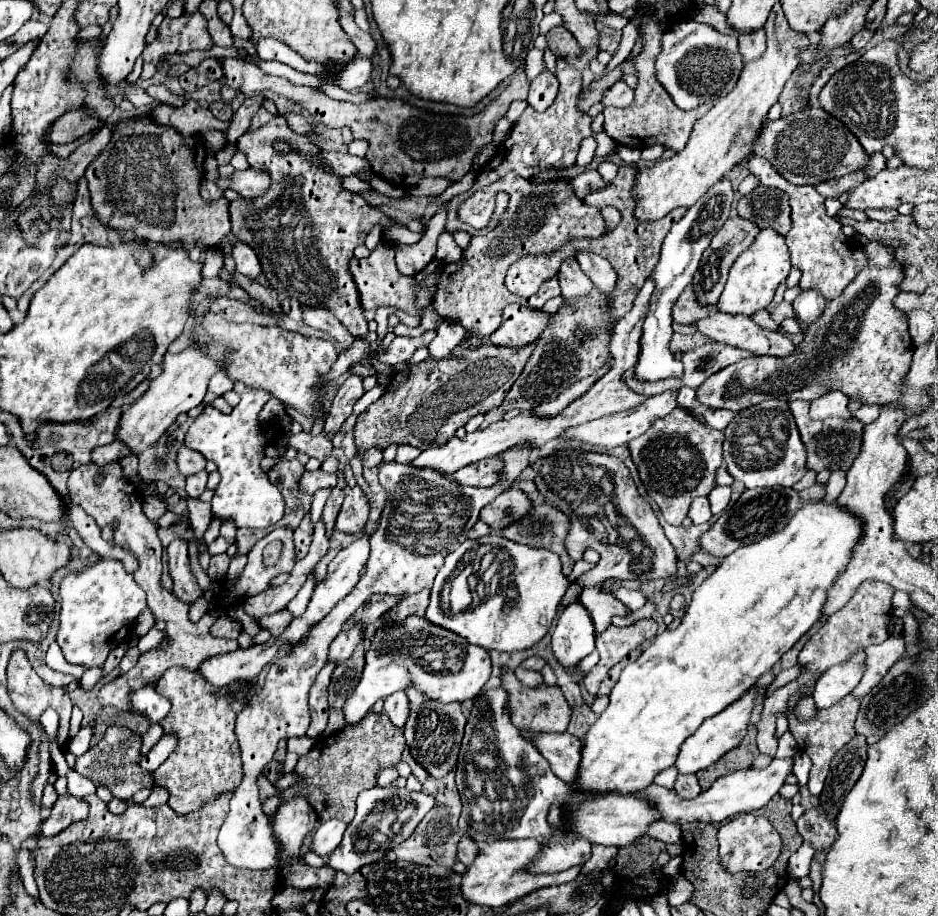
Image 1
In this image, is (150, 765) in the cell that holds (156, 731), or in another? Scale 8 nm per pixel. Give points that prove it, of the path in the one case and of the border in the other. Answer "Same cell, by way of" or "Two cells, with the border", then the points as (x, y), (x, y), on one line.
Two cells, with the border (142, 757), (145, 757), (145, 755), (147, 755), (147, 753), (151, 751), (151, 749), (160, 741), (161, 737), (163, 737), (164, 734)

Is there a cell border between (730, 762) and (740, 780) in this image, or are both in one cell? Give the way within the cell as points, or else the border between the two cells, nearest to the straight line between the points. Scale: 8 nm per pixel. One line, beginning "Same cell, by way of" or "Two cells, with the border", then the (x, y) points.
Two cells, with the border (703, 789), (711, 787), (719, 777), (751, 768)

